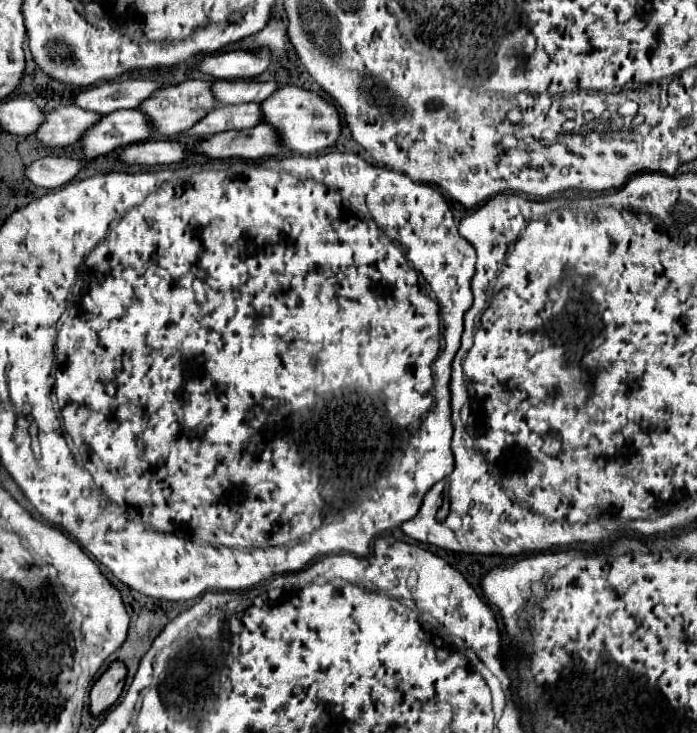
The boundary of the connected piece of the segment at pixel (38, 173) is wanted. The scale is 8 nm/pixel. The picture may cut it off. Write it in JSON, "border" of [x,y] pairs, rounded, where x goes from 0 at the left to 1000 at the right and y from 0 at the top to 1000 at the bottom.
{"border":[[[62,214],[36,228],[36,241],[53,255],[85,258],[93,250],[99,250],[116,228],[119,220],[96,214]]]}

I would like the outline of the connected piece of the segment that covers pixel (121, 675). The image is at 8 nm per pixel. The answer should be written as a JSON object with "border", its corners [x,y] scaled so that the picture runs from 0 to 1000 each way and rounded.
{"border":[[[162,905],[133,935],[128,948],[128,973],[139,978],[142,973],[154,970],[174,948],[176,929],[179,929],[179,910],[174,905]]]}

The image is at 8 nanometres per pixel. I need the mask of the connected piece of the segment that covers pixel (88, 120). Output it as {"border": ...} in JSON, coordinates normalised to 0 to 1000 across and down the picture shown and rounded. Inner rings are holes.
{"border":[[[108,143],[82,146],[65,157],[62,171],[53,173],[47,187],[67,201],[93,201],[108,198],[133,165],[139,165],[139,154],[128,154],[122,149],[110,149]]]}

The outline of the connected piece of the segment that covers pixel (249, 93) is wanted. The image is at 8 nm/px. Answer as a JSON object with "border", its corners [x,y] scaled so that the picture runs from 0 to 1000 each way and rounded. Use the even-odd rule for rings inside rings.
{"border":[[[306,111],[303,113],[303,127],[311,141],[317,143],[337,143],[337,141],[372,141],[380,138],[400,116],[386,111],[386,113],[372,113],[372,111]]]}

